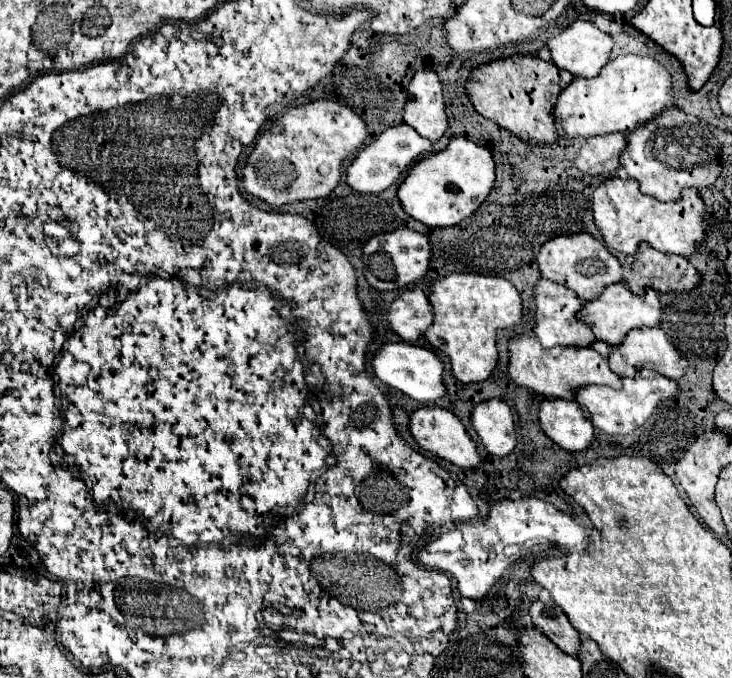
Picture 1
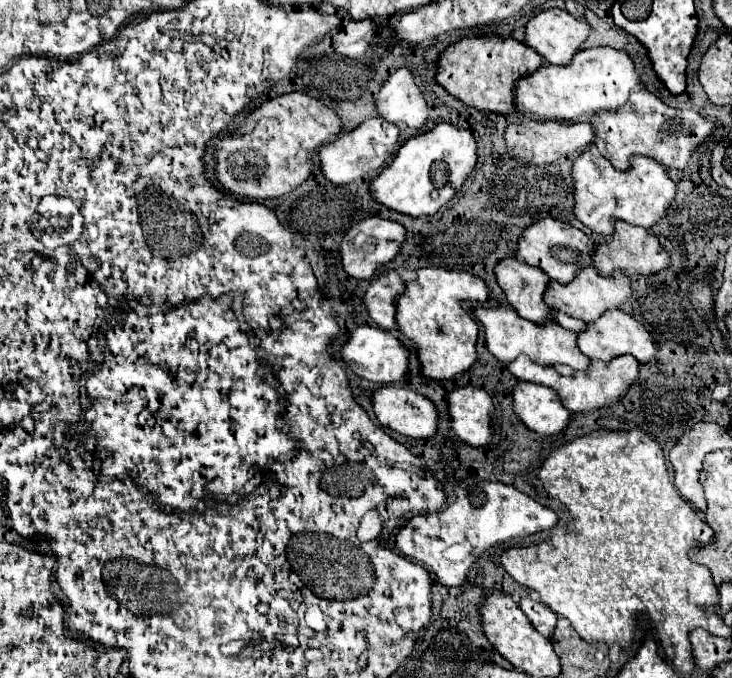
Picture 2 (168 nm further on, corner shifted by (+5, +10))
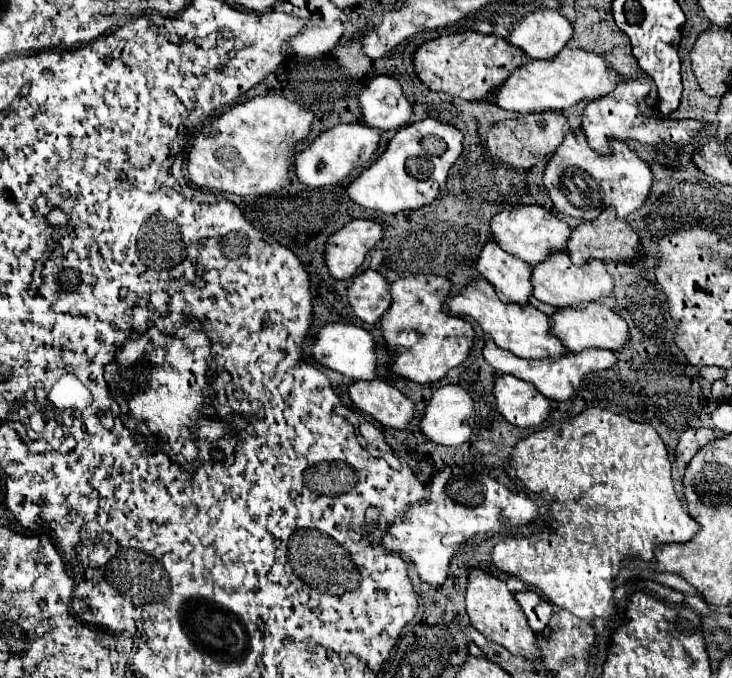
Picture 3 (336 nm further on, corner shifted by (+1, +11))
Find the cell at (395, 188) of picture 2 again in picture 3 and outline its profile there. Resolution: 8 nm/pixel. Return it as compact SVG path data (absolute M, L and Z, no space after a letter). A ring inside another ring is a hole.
M426 117L422 121L398 129L396 135L388 141L386 151L346 187L346 193L356 205L372 211L400 213L406 209L418 209L422 205L432 203L438 197L440 185L446 181L448 169L456 163L460 153L462 153L462 133L448 123L440 123L432 117ZM430 135L444 141L446 145L444 153L428 155L422 149L420 141Z

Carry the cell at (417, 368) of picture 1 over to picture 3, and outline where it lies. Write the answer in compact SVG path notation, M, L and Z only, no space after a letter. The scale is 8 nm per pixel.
M326 323L314 337L310 355L316 363L348 375L350 379L358 381L372 381L376 379L376 355L374 355L374 337L354 323Z

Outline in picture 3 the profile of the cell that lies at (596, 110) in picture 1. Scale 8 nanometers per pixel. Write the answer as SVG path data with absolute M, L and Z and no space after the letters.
M564 47L552 59L546 59L546 61L532 59L520 65L518 69L514 69L514 73L510 73L510 77L500 85L500 89L492 93L490 103L512 113L568 109L582 99L592 101L602 95L608 95L616 87L618 79L610 79L610 75L606 73L606 67L608 63L596 53Z

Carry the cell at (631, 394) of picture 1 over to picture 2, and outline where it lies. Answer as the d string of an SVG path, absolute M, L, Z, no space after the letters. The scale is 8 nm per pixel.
M630 354L612 358L608 362L592 362L588 370L572 370L570 366L564 364L554 364L554 366L540 366L530 362L530 358L526 356L518 356L514 362L510 362L506 366L506 370L510 370L518 380L524 382L534 382L534 384L542 384L542 386L550 386L558 392L562 404L570 410L570 412L596 412L596 410L608 410L616 404L622 402L624 394L628 392L630 384L638 378L640 374L640 362L630 358Z

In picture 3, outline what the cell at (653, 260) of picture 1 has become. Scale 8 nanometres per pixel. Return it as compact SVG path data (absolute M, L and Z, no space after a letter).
M604 209L598 219L584 221L576 229L572 229L568 241L568 257L574 265L584 265L588 259L602 259L602 261L632 261L640 255L640 241L634 229L624 221L618 219L614 209Z

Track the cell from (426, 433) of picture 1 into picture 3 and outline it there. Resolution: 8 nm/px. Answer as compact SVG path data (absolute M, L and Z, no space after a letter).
M380 379L350 383L348 397L358 411L368 413L384 427L406 429L414 413L414 403Z

